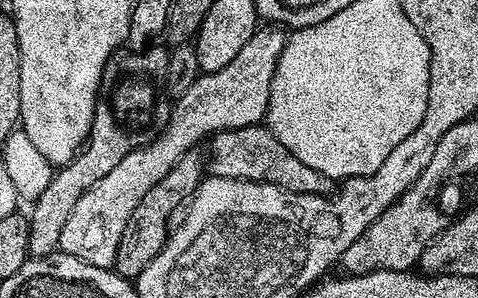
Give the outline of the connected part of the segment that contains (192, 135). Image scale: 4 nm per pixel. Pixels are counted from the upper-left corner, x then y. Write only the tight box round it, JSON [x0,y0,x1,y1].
[60,24,286,268]

